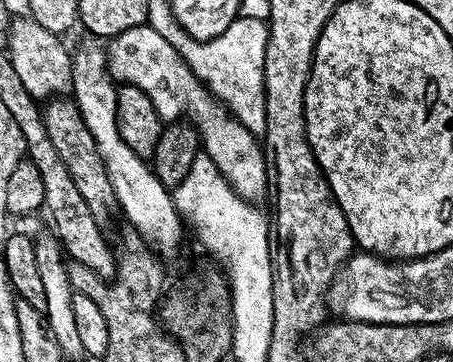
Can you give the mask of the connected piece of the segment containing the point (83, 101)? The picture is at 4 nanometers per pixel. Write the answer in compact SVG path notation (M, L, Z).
M88 39L72 53L72 87L71 96L80 108L80 117L90 129L94 143L98 147L98 155L102 155L102 163L110 175L110 185L114 187L114 195L119 212L137 229L139 240L147 243L161 258L172 257L180 249L184 241L182 218L172 201L169 186L163 185L151 164L139 157L130 147L126 147L122 137L118 135L118 119L116 118L117 82L108 73L108 58L103 44Z

